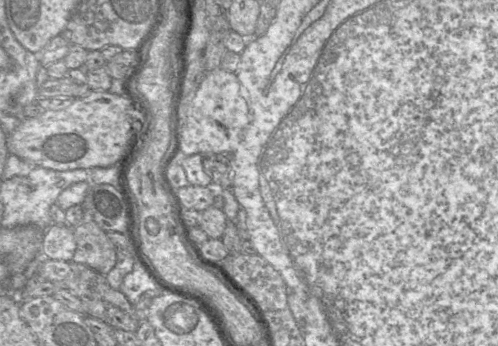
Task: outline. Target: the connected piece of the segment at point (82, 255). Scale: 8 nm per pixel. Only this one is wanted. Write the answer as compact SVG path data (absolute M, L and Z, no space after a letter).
M89 210L84 211L82 222L73 231L77 247L72 261L107 275L116 265L116 247L108 239L106 232L96 224Z

